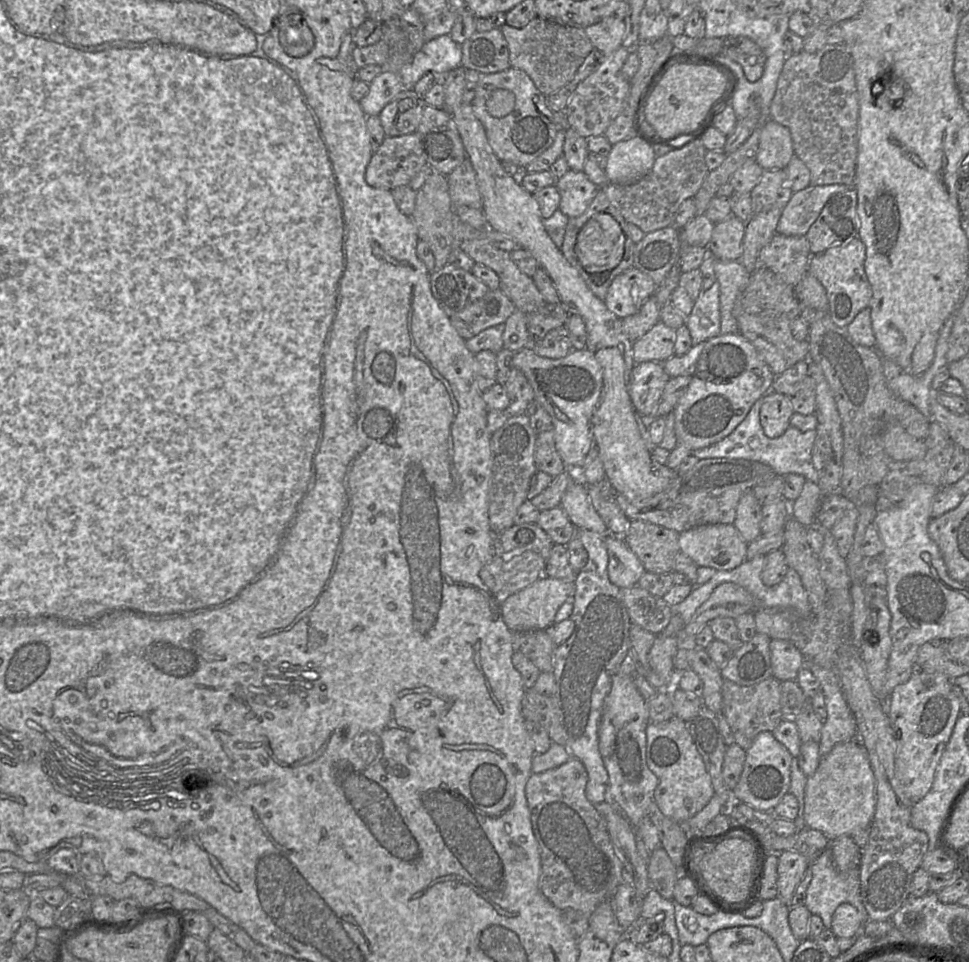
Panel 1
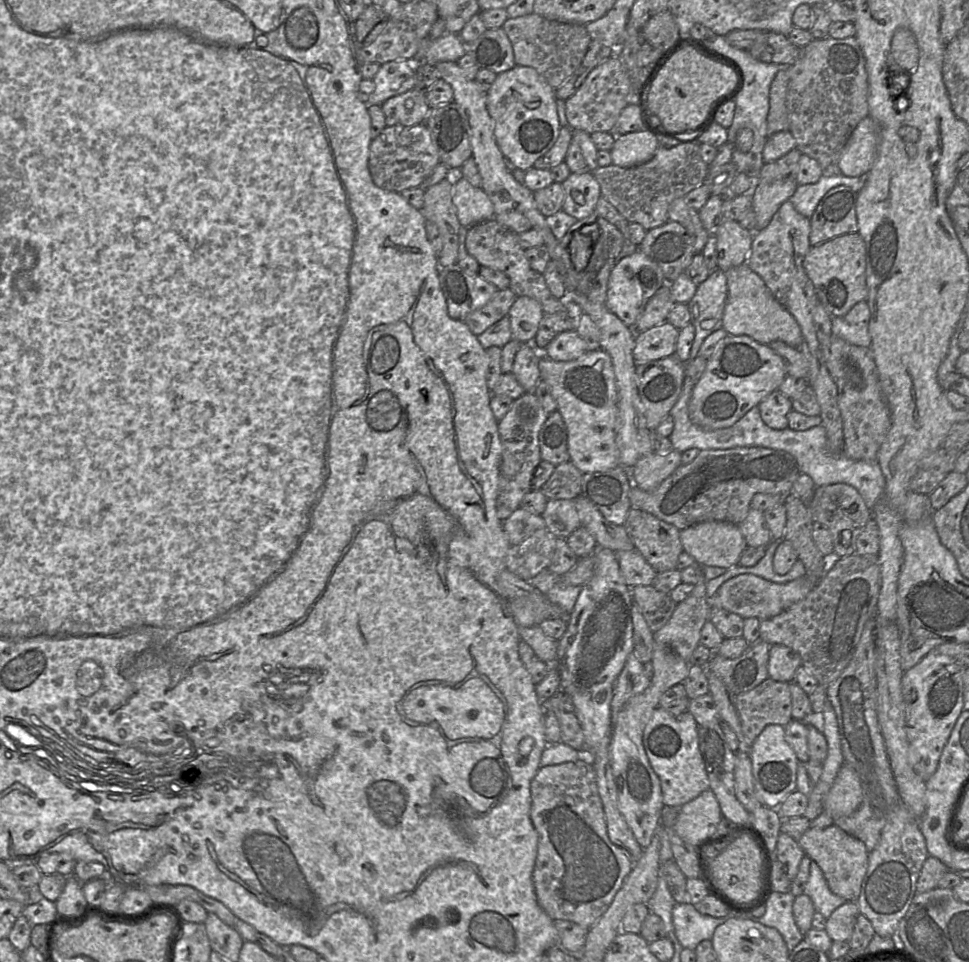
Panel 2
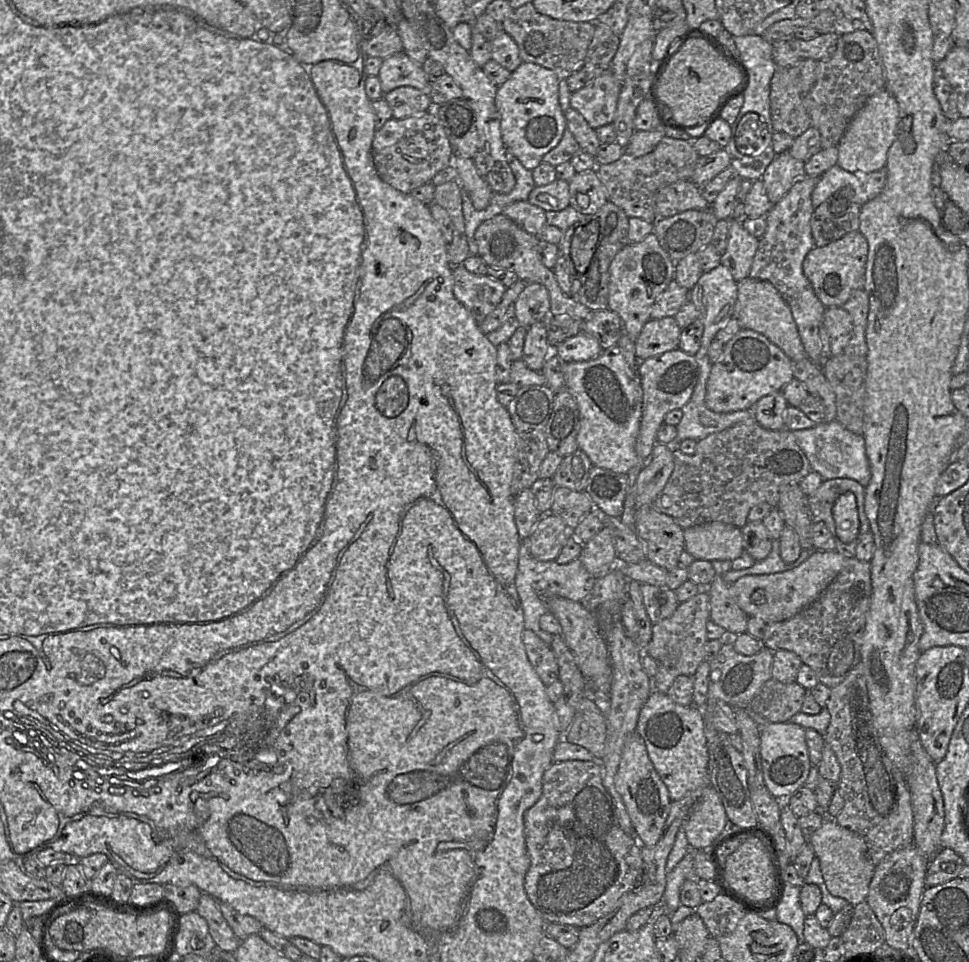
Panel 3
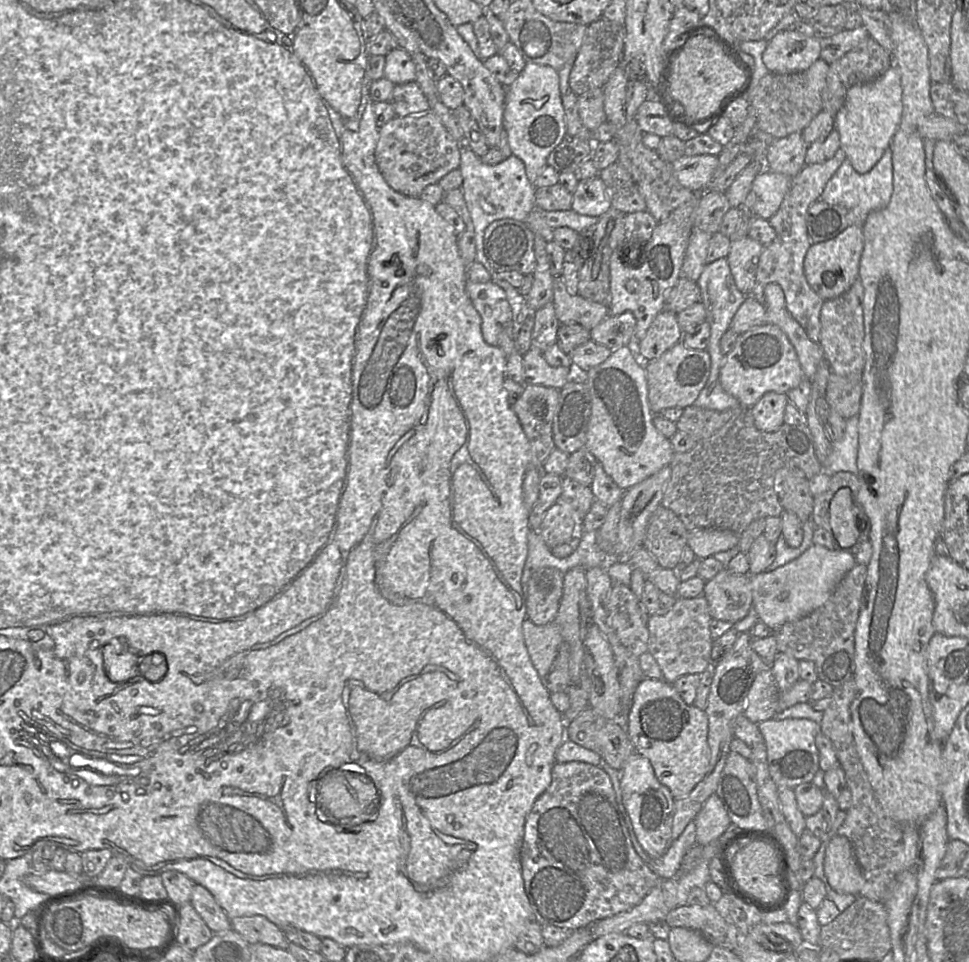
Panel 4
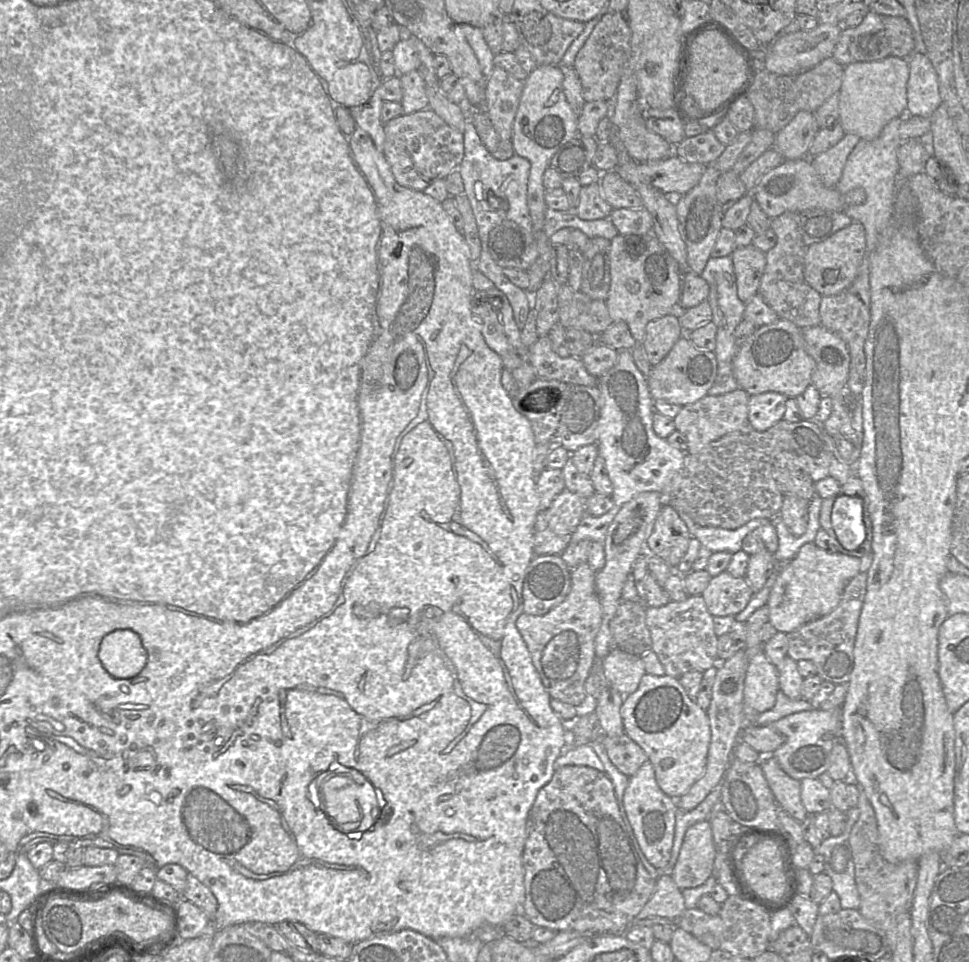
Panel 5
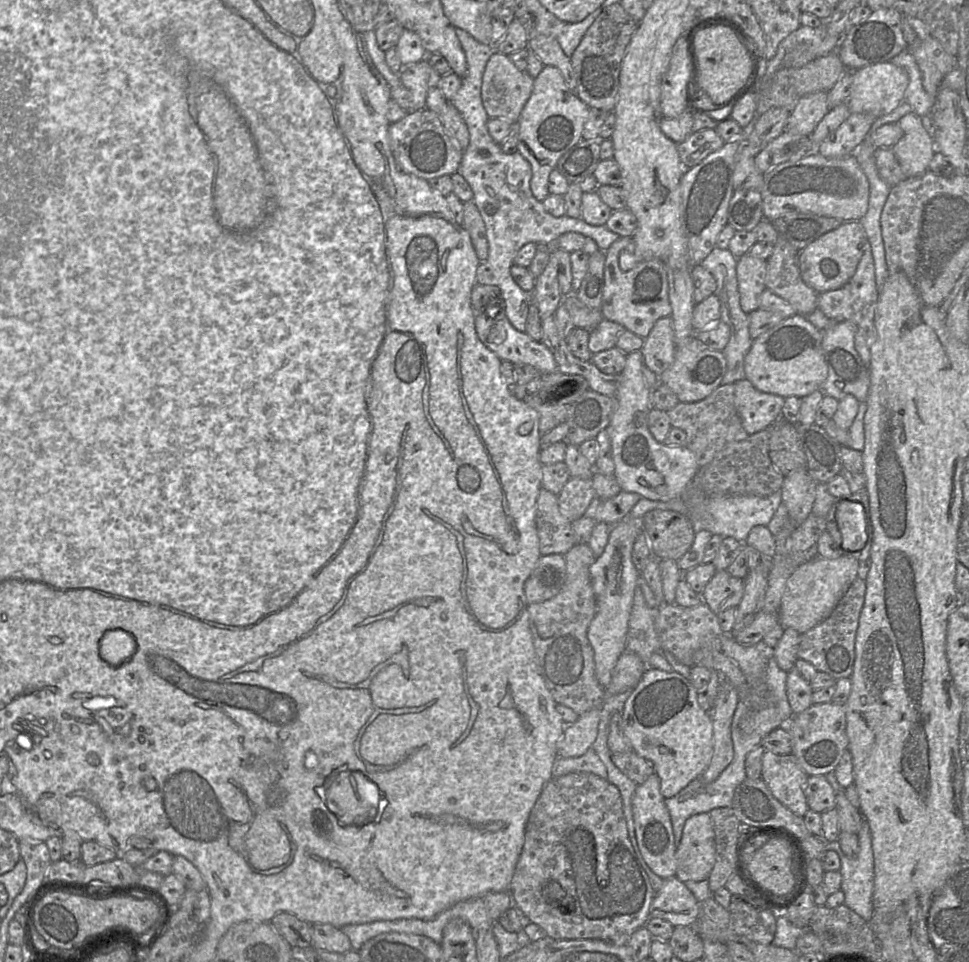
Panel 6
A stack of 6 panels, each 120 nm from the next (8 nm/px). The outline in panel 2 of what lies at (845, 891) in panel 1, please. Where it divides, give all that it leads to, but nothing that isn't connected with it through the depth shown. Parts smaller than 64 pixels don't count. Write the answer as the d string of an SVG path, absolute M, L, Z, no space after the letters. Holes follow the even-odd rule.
M815 861L810 863L810 873L804 886L804 894L812 900L815 911L821 913L826 919L836 908L847 902L830 890L822 870Z

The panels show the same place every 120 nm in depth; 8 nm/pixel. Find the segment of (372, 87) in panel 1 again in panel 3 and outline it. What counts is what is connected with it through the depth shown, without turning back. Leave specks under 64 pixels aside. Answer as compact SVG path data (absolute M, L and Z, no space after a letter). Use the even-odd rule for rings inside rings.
M403 51L383 60L378 78L384 95L401 86L414 87L427 95L431 92L432 84L421 65Z

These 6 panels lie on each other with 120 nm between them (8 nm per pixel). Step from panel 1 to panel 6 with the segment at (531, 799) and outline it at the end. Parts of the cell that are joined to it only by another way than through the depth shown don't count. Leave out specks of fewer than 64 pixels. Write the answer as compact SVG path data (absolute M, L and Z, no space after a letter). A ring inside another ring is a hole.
M589 772L569 773L560 777L552 777L544 786L530 812L525 829L524 845L515 867L509 891L513 898L514 907L522 912L527 921L540 926L551 939L590 939L602 940L616 946L628 945L632 934L645 926L650 919L651 906L656 892L630 841L619 789L607 779Z

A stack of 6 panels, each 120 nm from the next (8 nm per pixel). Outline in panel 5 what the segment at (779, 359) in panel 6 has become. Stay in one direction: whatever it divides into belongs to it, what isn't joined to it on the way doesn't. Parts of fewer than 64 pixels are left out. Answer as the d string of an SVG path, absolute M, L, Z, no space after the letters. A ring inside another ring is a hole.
M779 319L777 322L759 327L741 346L732 363L733 375L739 388L749 396L764 392L778 392L788 398L801 395L811 384L816 364L806 352L802 329L791 321Z

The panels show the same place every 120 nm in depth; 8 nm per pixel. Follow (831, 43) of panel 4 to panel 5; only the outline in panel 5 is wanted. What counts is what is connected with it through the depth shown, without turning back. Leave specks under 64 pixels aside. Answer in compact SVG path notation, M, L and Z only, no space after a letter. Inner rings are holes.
M868 11L859 25L842 28L832 57L845 67L851 63L878 61L890 56L882 17Z

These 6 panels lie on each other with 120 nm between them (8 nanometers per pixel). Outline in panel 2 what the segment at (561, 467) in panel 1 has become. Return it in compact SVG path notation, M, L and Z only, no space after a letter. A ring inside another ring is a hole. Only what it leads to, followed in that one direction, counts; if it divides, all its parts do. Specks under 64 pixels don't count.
M558 410L549 414L539 431L541 460L554 466L570 461L567 449L567 429Z

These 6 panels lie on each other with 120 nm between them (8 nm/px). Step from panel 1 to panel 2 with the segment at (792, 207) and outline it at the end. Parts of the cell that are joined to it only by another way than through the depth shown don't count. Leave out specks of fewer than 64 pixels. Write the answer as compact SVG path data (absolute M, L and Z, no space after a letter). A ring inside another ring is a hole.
M823 175L816 183L799 185L790 200L800 214L810 219L824 195L840 185L848 186L859 193L865 185L865 177Z

